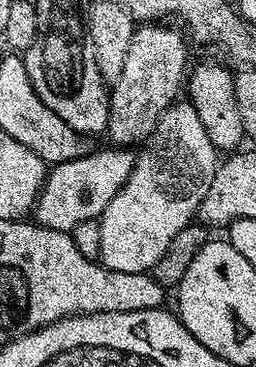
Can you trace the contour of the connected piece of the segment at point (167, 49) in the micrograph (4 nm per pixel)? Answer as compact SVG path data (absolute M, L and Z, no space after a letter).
M143 22L136 27L133 42L129 42L129 55L125 58L125 66L117 82L110 85L109 118L105 136L106 139L111 139L108 141L112 145L126 149L142 145L157 126L161 114L165 114L169 105L180 99L185 73L189 68L189 40L178 27L166 28L165 25L163 22Z

